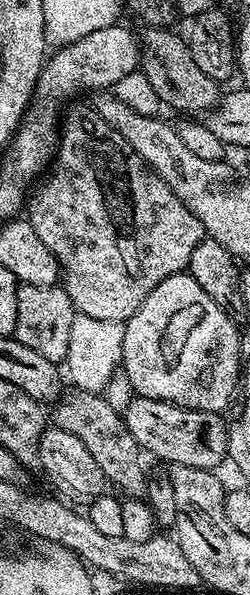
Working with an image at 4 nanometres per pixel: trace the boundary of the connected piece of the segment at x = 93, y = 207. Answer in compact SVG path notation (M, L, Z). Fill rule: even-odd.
M91 107L76 108L63 117L54 159L39 184L27 205L26 218L46 250L54 254L66 276L72 279L71 287L80 291L69 291L68 297L77 313L86 318L127 322L158 282L166 282L166 278L187 269L194 246L206 239L202 222L186 210L182 198Z

